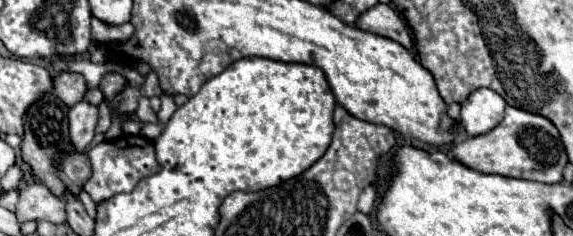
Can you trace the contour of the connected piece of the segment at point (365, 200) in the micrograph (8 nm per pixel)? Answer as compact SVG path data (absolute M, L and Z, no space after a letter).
M370 184L370 186L366 186L366 188L364 188L364 192L362 192L362 196L360 196L358 210L360 210L360 212L364 212L364 214L368 214L368 212L372 210L372 206L374 206L376 194L378 194L378 188L376 188L376 184Z

